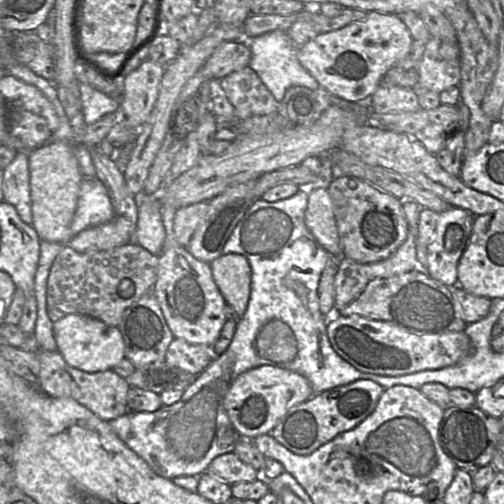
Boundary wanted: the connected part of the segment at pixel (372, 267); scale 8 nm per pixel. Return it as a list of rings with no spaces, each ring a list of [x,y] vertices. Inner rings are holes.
[[[408,229],[406,241],[390,258],[378,263],[362,265],[370,281],[375,278],[390,278],[420,269],[416,257],[415,237]]]

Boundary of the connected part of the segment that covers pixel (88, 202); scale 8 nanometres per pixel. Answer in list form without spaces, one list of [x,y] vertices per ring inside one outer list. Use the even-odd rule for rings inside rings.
[[[97,177],[84,178],[71,223],[72,237],[84,229],[107,223],[114,217],[113,206],[104,184]]]

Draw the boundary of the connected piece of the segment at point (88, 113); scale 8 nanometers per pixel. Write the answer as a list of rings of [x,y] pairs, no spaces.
[[[85,82],[80,83],[83,115],[87,125],[94,124],[104,115],[119,113],[119,99],[112,98]]]

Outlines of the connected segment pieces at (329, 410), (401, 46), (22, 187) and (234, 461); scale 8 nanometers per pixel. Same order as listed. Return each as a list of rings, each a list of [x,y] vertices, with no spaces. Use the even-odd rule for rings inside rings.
[[[357,380],[313,395],[290,410],[271,431],[272,437],[295,454],[309,455],[338,434],[351,430],[376,408],[384,388],[371,380]]]
[[[372,11],[364,19],[338,30],[319,33],[298,48],[297,57],[320,87],[347,101],[364,103],[389,69],[408,55],[412,42],[407,26],[398,15]]]
[[[18,151],[13,161],[4,169],[3,199],[13,205],[26,224],[32,224],[28,152]]]
[[[229,452],[216,457],[206,470],[209,474],[233,485],[238,482],[252,482],[261,473],[244,463],[235,453]]]

